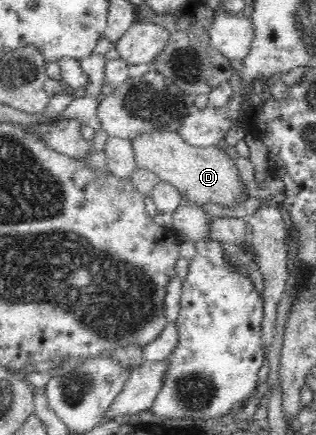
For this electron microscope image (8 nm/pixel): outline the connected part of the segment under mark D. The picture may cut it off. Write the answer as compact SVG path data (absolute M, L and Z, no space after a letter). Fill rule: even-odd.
M155 131L140 134L132 140L136 166L148 168L158 174L160 182L167 182L177 188L190 204L221 204L233 206L249 198L246 184L239 176L239 170L229 154L215 145L197 146L189 144L178 131Z

